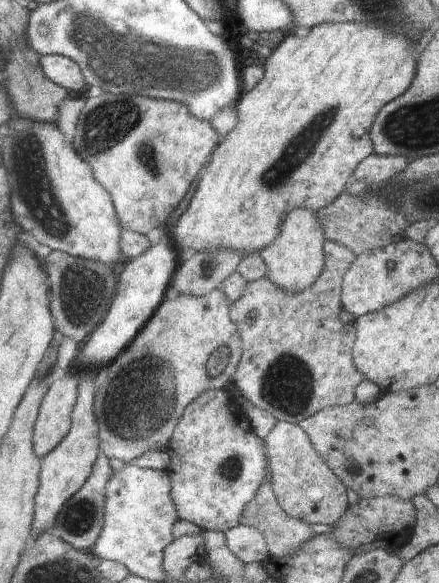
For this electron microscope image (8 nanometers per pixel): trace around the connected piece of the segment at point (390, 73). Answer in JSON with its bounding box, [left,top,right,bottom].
[168,22,419,255]

